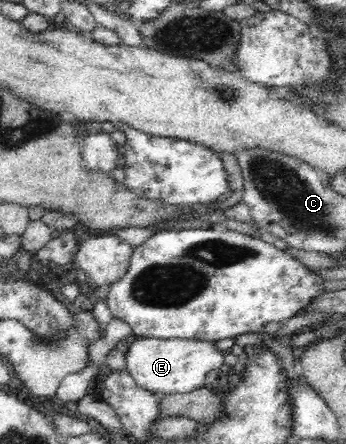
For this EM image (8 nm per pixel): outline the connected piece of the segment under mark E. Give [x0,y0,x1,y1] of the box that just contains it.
[125,338,222,395]

